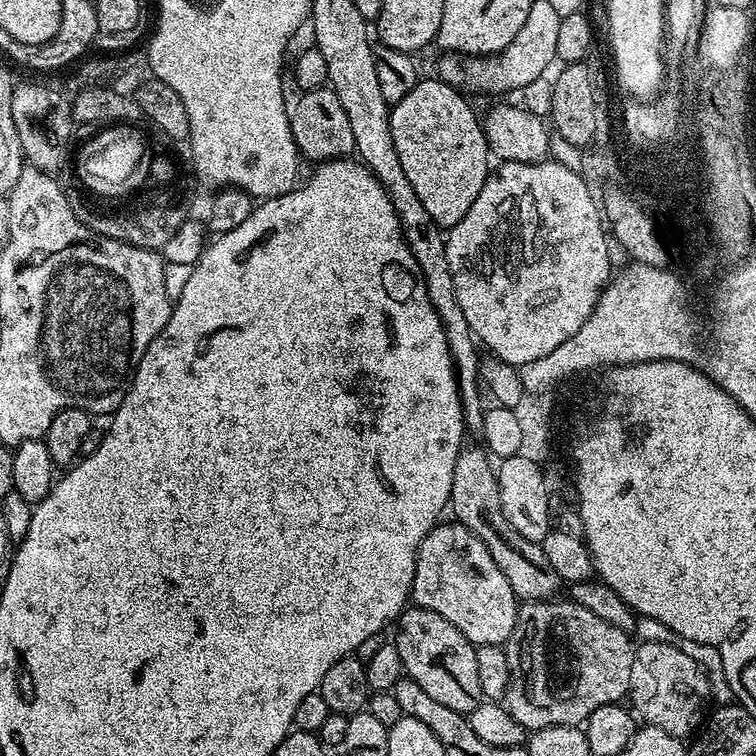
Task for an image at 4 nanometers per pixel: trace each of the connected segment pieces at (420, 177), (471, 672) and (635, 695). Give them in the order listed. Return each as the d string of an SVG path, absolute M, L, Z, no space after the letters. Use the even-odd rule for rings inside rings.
M420 78L417 79L414 90L406 94L406 98L391 105L388 114L390 134L394 138L394 150L398 150L398 159L402 161L402 170L406 170L406 178L410 178L410 186L414 186L414 191L422 201L422 206L426 206L430 218L434 218L434 222L444 230L453 228L462 222L462 218L466 218L466 210L474 206L474 198L482 194L482 186L490 175L490 151L484 125L481 117L476 117L475 110L468 105L467 98L469 99L461 89L452 87L445 80Z
M408 606L400 613L395 628L394 643L405 673L418 682L434 702L442 702L442 706L465 714L473 712L482 703L484 695L478 683L477 645L470 643L458 626L446 622L446 618L434 614L434 610Z
M662 640L643 641L635 649L628 688L631 711L649 727L666 730L672 736L688 737L696 726L699 727L702 708L711 695L704 669L689 651L686 653Z

